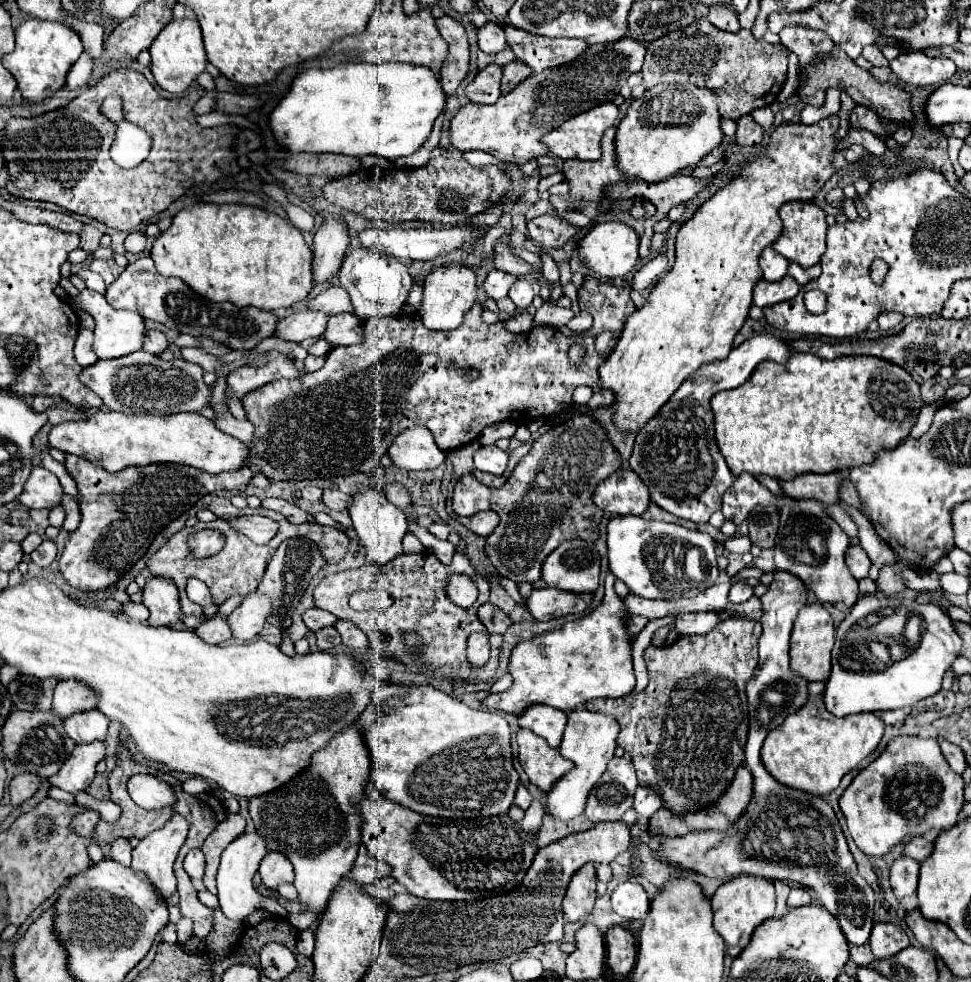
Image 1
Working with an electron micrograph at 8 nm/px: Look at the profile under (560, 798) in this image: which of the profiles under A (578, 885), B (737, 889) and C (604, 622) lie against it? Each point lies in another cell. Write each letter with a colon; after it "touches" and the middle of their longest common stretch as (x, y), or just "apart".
A: apart
B: apart
C: touches (576, 707)

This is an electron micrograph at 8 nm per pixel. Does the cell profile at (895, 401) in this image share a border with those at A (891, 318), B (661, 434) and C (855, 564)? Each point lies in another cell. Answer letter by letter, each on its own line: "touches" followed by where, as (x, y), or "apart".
A: apart
B: touches (735, 388)
C: apart

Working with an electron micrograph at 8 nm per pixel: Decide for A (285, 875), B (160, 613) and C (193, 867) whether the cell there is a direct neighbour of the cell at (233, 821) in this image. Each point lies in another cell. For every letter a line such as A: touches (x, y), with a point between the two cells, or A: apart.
A: apart
B: apart
C: touches (205, 862)

